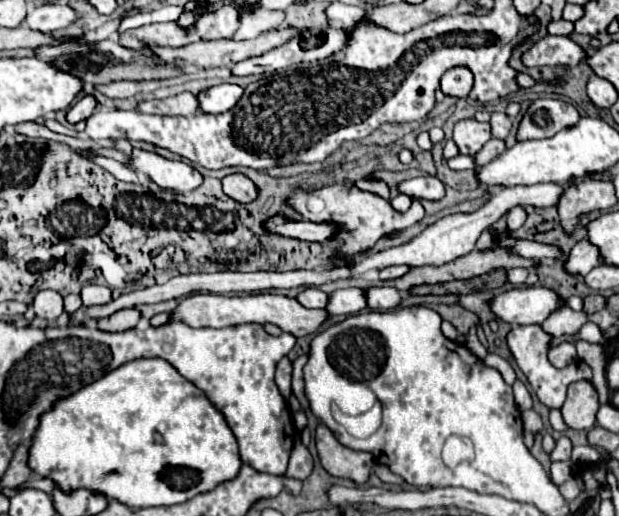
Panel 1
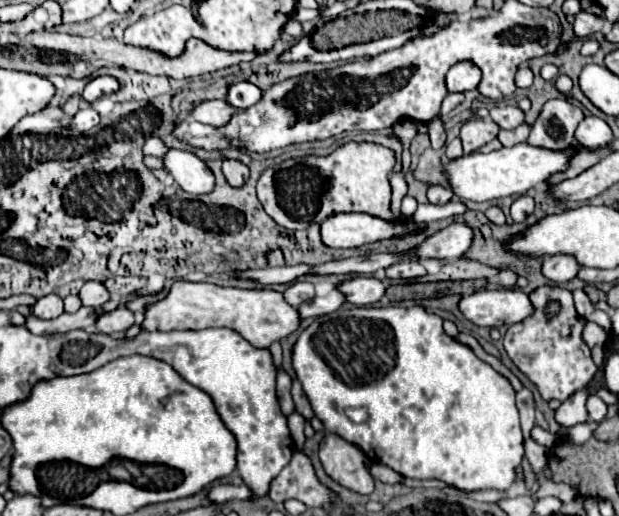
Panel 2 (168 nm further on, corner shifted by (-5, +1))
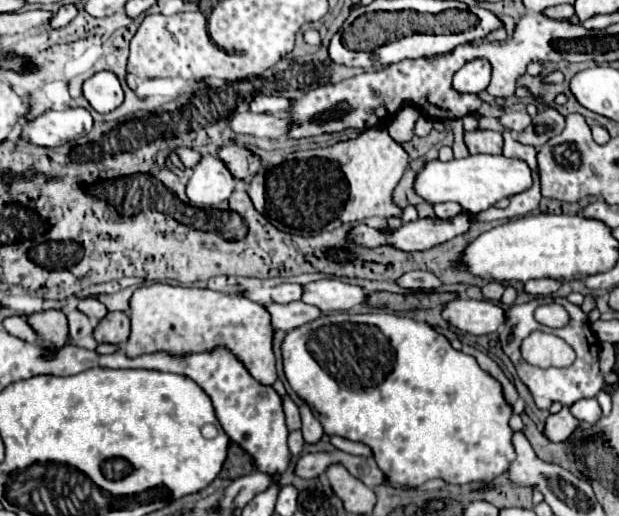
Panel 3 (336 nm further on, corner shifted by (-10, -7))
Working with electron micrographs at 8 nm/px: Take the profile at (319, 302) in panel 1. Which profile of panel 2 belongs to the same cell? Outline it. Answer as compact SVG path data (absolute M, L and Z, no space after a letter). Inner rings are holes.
M295 281L293 285L289 285L289 289L283 295L289 305L299 307L303 305L303 301L311 301L311 297L315 297L315 287L313 283L307 281Z

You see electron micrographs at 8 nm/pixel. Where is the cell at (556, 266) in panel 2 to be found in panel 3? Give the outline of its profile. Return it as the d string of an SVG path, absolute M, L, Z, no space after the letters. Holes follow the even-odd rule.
M532 279L524 283L524 291L532 297L548 297L554 291L558 291L558 287L560 287L560 281L556 279Z

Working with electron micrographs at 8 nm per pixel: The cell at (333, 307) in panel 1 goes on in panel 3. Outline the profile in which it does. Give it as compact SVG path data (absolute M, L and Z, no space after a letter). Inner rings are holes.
M290 301L288 305L280 305L280 303L264 303L264 309L268 309L270 313L270 321L274 329L282 329L282 331L290 331L302 323L314 321L322 315L320 309L306 305L302 301Z

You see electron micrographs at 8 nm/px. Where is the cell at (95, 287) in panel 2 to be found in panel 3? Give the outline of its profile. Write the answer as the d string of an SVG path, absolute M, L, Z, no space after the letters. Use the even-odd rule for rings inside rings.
M90 297L78 301L78 311L88 315L90 319L98 319L98 321L108 313L108 309L98 299L90 299Z

